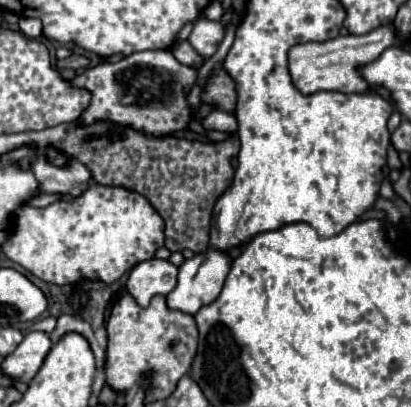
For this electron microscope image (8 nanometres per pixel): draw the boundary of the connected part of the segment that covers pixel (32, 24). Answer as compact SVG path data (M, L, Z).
M21 17L19 19L19 29L21 33L25 33L27 37L39 37L41 35L41 21L39 19L27 19L27 17Z

